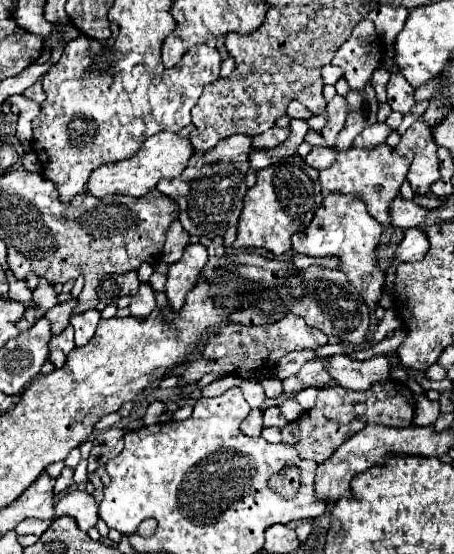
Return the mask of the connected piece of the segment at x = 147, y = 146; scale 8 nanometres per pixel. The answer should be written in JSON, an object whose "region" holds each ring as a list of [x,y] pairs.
{"region":[[[161,132],[149,136],[141,144],[141,152],[133,154],[133,158],[125,158],[121,162],[109,162],[105,166],[99,166],[99,170],[93,170],[93,176],[89,176],[85,192],[97,198],[103,198],[107,194],[125,194],[125,196],[141,198],[149,190],[153,190],[161,178],[177,178],[187,166],[191,154],[193,154],[191,142],[187,138],[181,138],[179,134]]]}

